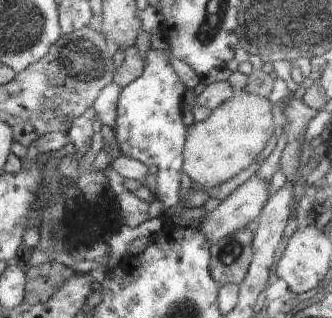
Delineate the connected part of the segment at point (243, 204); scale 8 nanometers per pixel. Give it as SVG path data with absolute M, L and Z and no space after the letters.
M255 174L232 190L213 211L208 212L198 229L209 244L238 230L247 229L247 224L261 214L269 196L269 183Z

